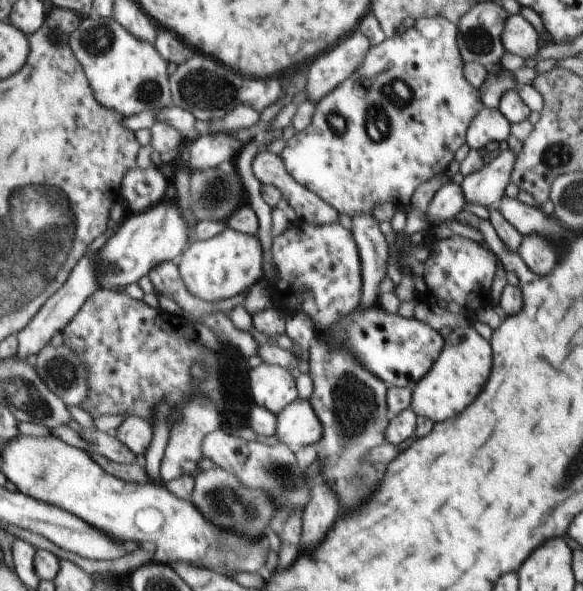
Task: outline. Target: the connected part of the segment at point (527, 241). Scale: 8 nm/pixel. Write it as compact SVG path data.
M533 234L521 237L521 245L518 246L515 258L521 267L531 270L537 276L550 273L556 265L550 241Z

